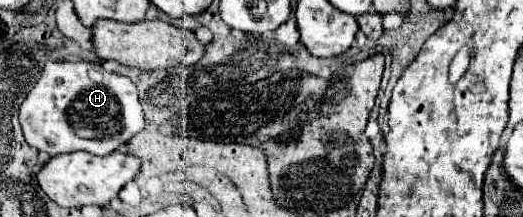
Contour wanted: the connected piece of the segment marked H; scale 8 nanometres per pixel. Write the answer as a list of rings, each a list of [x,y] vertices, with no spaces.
[[[47,62],[41,78],[19,108],[19,122],[29,146],[49,156],[85,150],[95,156],[107,156],[117,150],[129,130],[125,110],[137,106],[135,84],[121,74],[107,72],[93,62]]]

